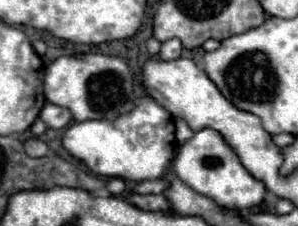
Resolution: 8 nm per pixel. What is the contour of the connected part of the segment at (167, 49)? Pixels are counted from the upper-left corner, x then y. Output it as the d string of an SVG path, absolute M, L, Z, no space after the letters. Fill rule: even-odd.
M169 39L161 45L161 51L159 51L159 59L163 61L173 61L173 59L179 59L181 57L181 51L183 51L183 45L179 39Z

